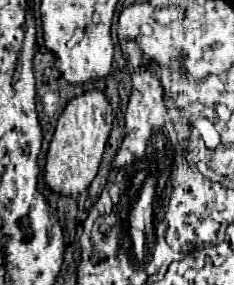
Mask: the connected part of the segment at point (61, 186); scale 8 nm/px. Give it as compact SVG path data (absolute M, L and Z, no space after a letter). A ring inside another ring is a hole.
M91 90L71 100L57 120L57 128L47 150L47 164L43 176L45 186L61 196L71 198L77 198L81 192L85 192L99 170L99 162L111 132L111 124L113 110L103 92Z

